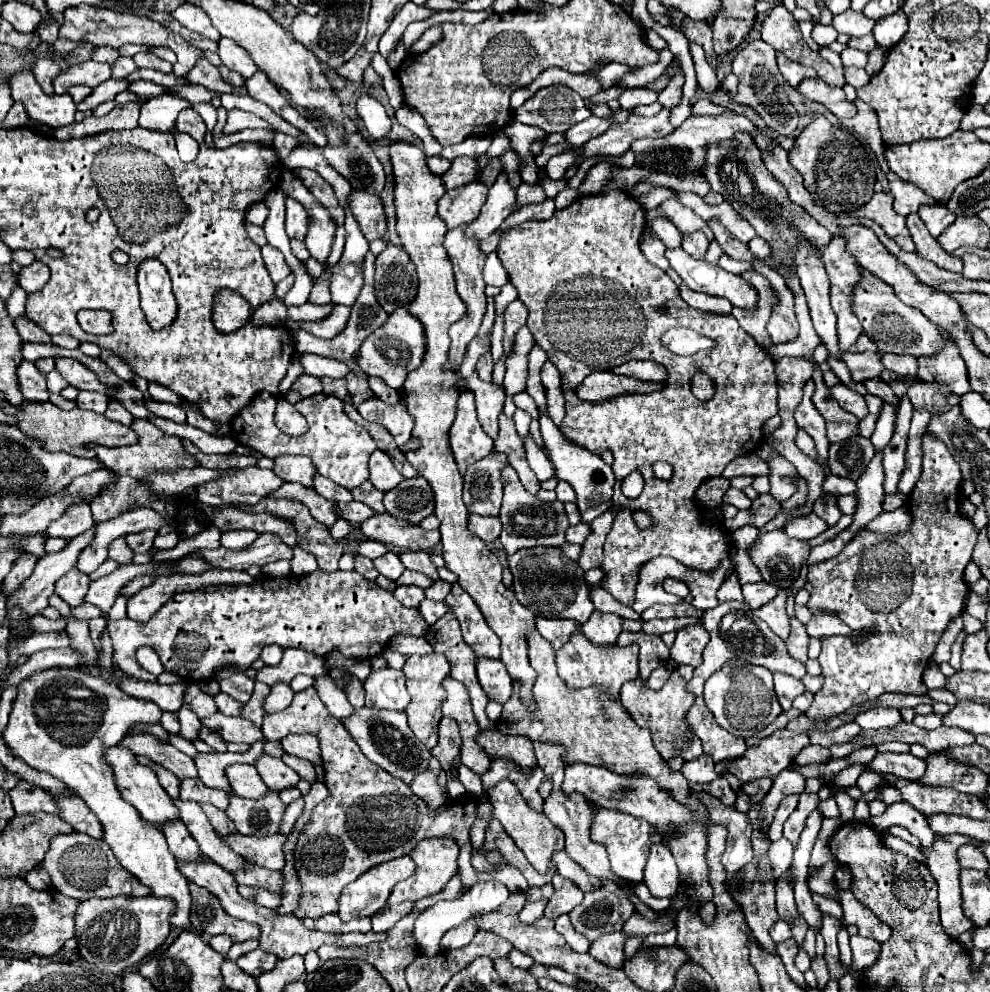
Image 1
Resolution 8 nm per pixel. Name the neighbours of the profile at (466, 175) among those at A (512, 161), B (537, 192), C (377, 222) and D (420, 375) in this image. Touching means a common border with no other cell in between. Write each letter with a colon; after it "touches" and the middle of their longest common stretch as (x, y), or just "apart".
A: apart
B: apart
C: apart
D: touches (444, 183)

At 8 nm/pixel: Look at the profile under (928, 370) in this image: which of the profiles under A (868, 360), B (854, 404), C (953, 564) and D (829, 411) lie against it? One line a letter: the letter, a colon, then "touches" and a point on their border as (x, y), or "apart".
A: apart
B: apart
C: apart
D: apart

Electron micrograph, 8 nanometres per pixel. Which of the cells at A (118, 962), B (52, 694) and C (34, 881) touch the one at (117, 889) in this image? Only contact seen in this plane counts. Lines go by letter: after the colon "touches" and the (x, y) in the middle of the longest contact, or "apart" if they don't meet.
A: touches (114, 896)
B: touches (124, 867)
C: touches (47, 874)

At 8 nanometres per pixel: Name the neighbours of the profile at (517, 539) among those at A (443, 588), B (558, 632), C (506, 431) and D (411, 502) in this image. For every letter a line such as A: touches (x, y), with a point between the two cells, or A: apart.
A: apart
B: apart
C: touches (520, 480)
D: apart

